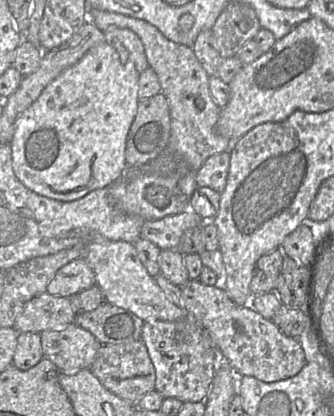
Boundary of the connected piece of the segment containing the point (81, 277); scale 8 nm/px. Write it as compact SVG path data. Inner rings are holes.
M85 258L74 259L62 266L47 285L47 293L69 297L96 284L95 273Z

